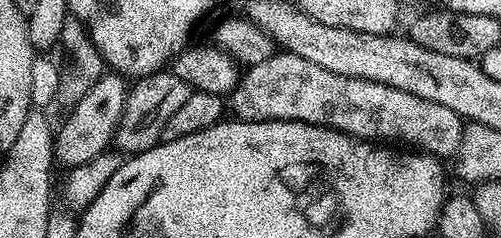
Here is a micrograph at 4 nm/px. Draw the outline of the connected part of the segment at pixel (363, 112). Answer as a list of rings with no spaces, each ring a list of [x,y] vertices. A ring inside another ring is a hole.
[[[276,51],[264,59],[264,63],[249,66],[239,76],[233,93],[229,94],[228,105],[232,113],[234,109],[233,116],[240,121],[303,121],[308,125],[322,125],[325,129],[347,133],[362,143],[399,141],[402,144],[399,146],[421,151],[437,159],[453,158],[457,154],[464,130],[463,118],[458,117],[456,111],[448,111],[448,107],[440,107],[440,103],[420,99],[420,95],[408,95],[408,91],[400,91],[384,83],[352,79],[348,75],[332,75],[332,71],[324,71],[324,67],[316,67],[316,63],[308,63],[308,59],[300,59],[300,55],[285,51]]]

